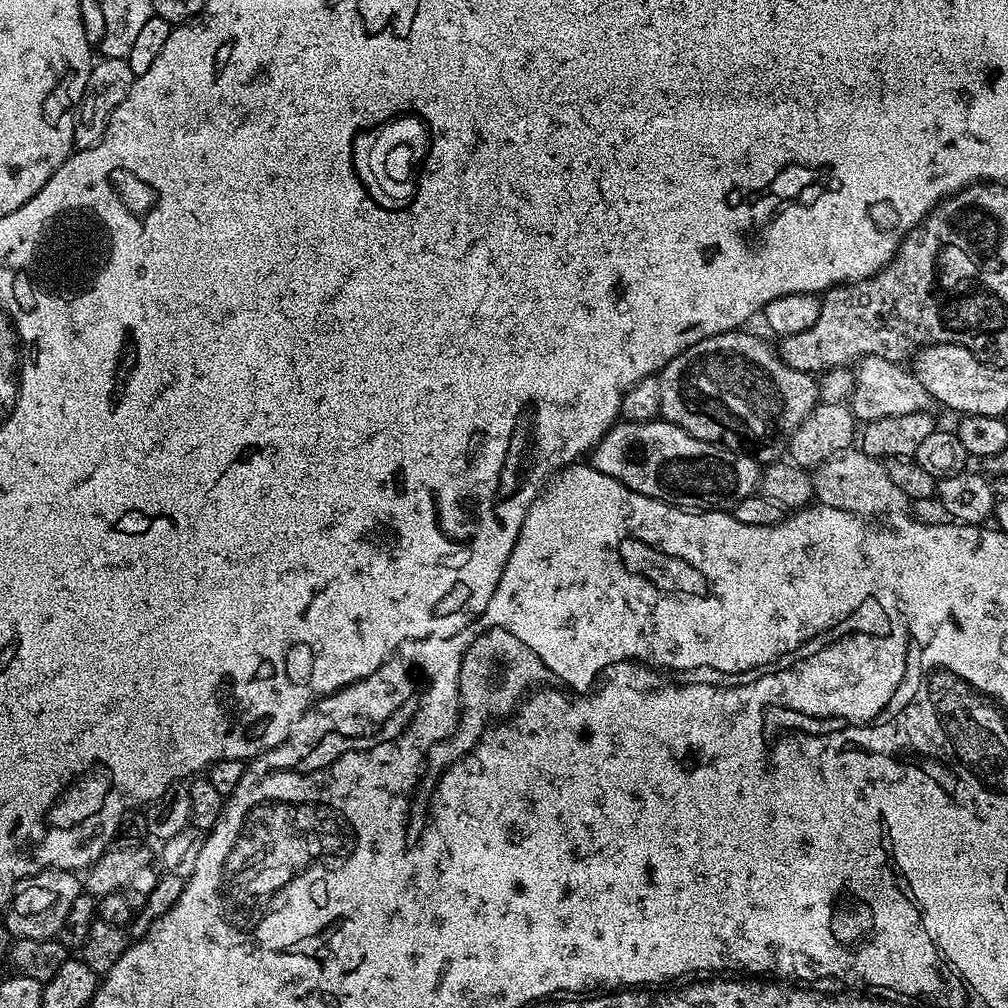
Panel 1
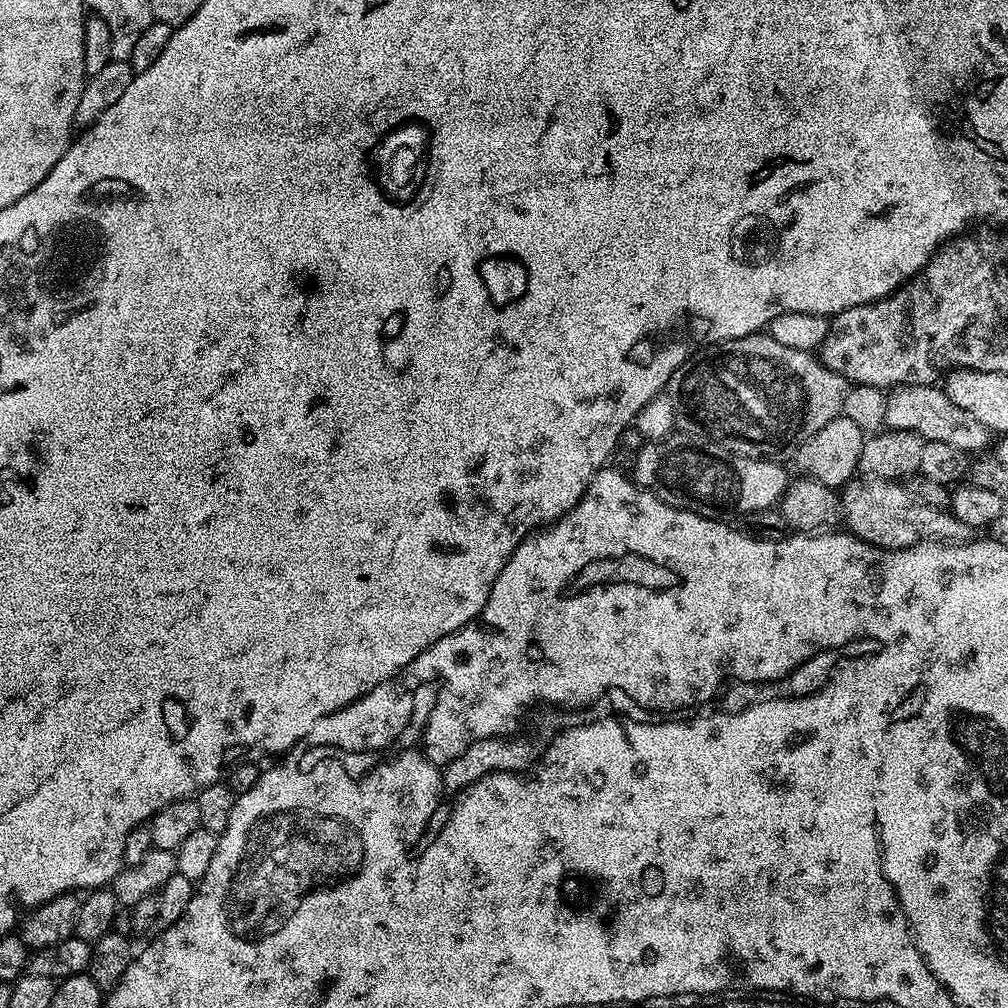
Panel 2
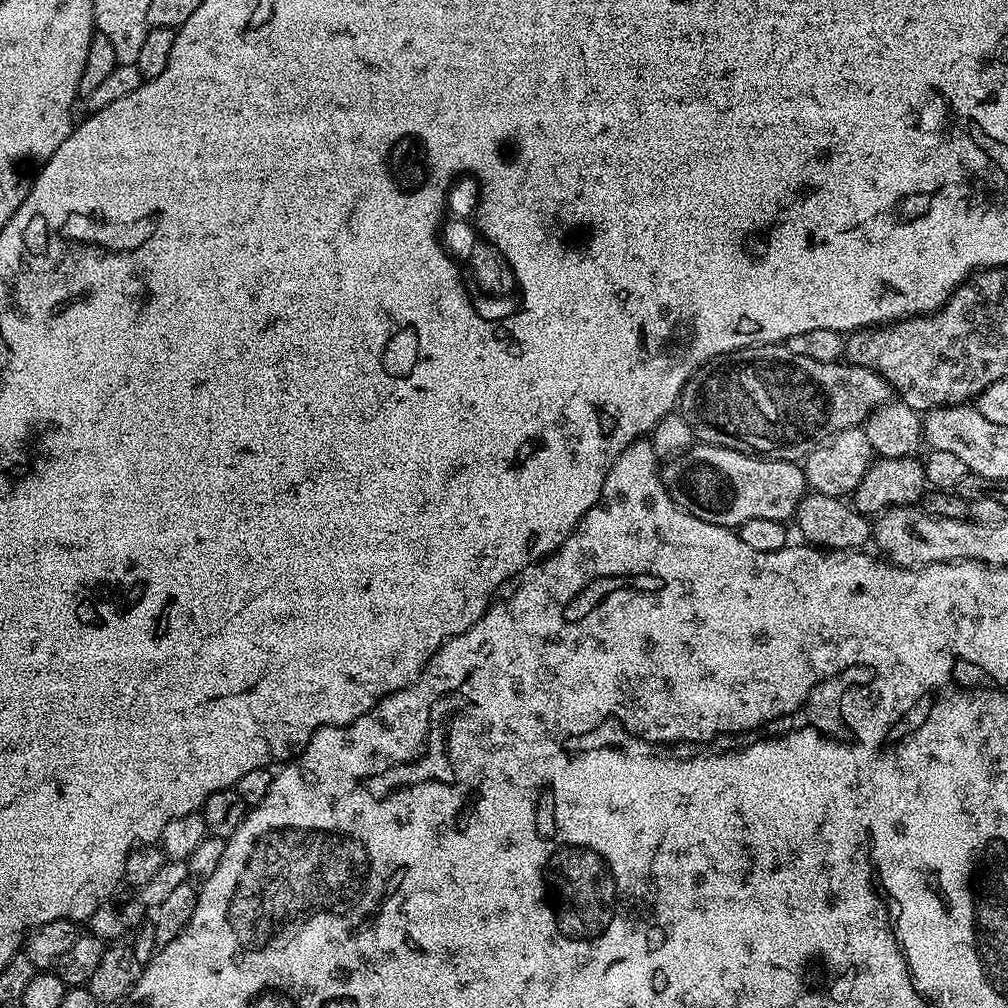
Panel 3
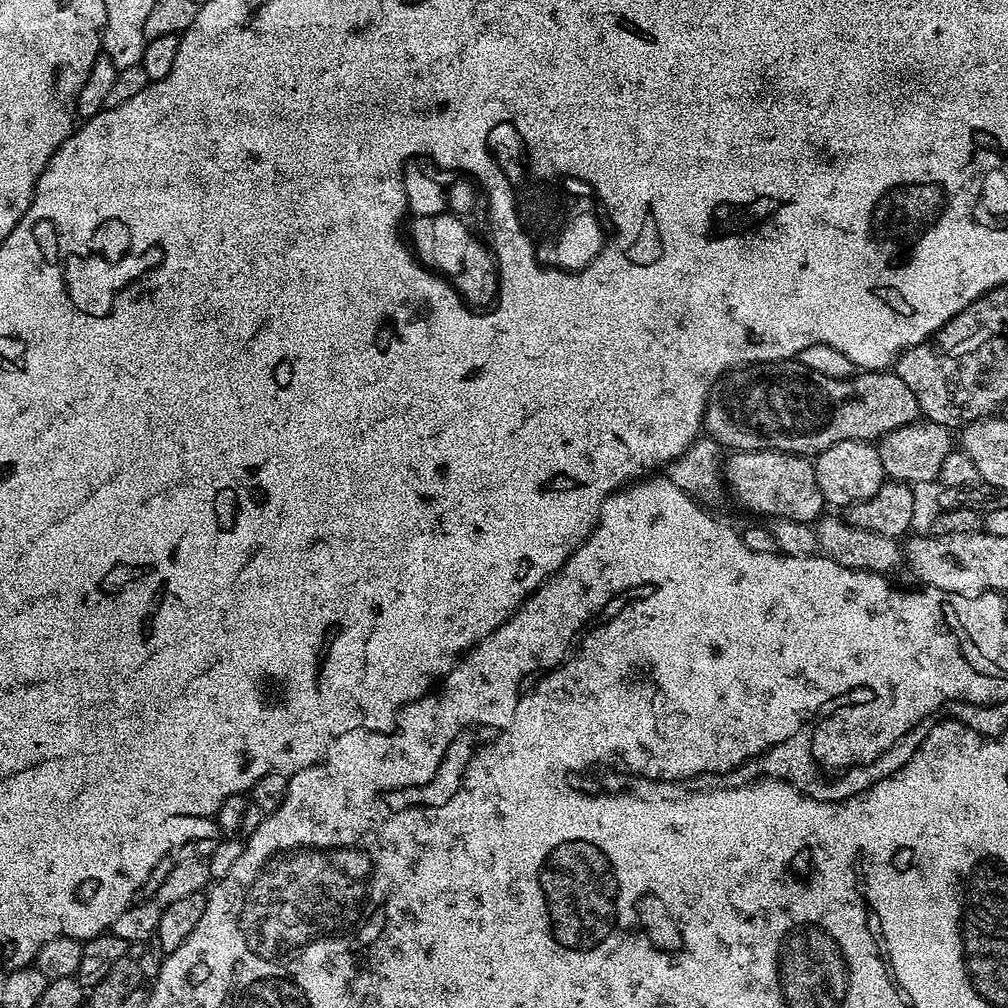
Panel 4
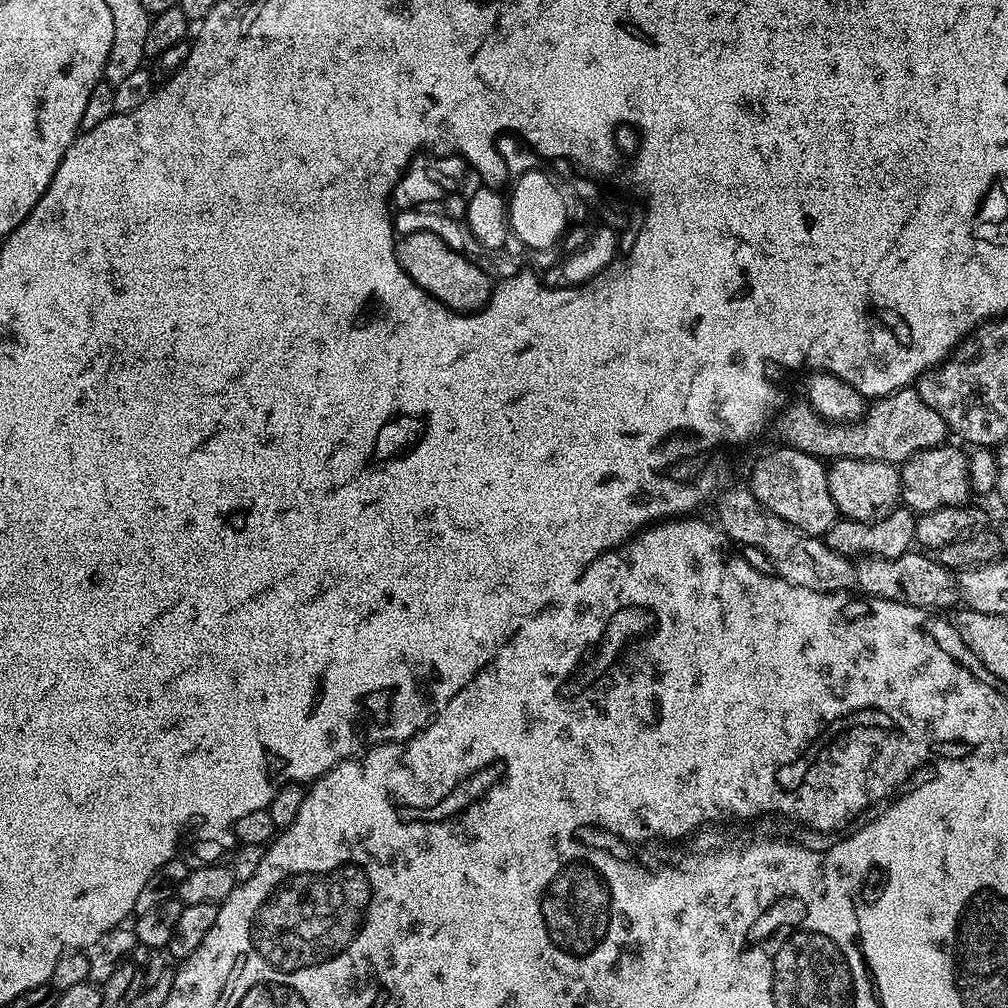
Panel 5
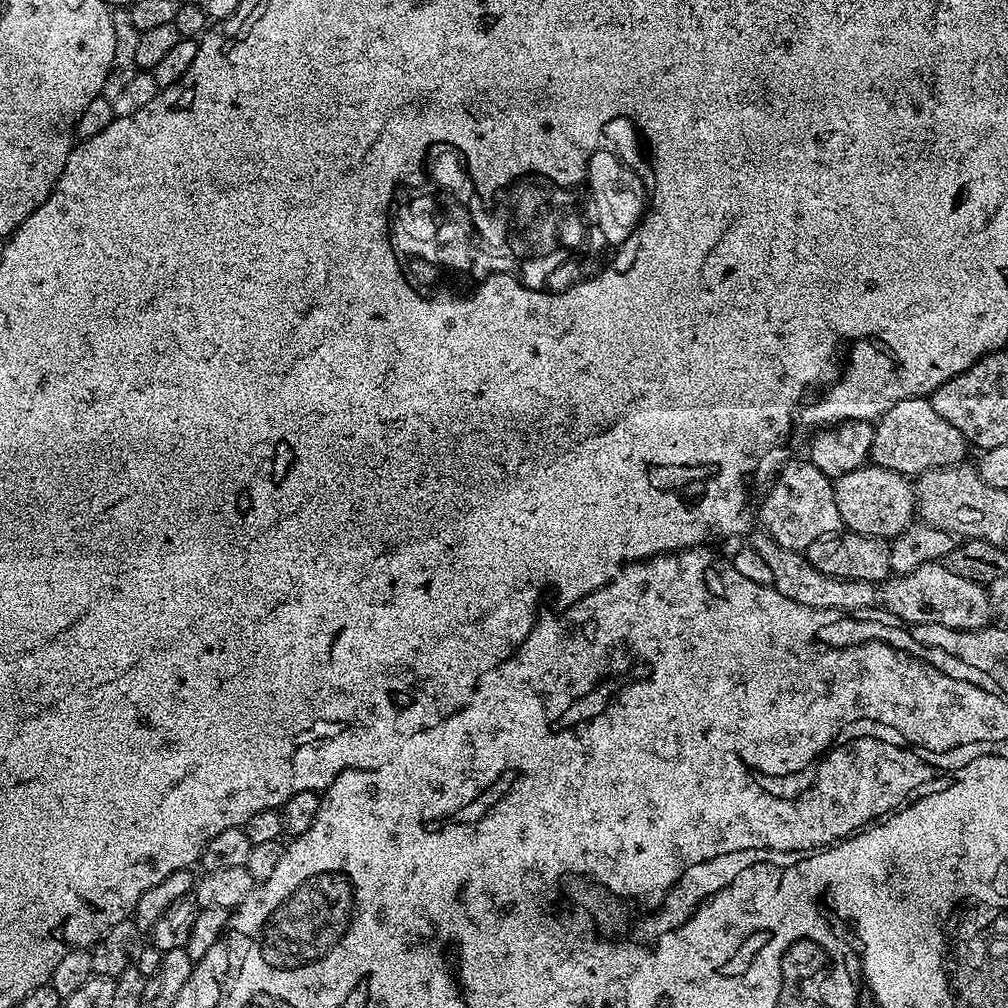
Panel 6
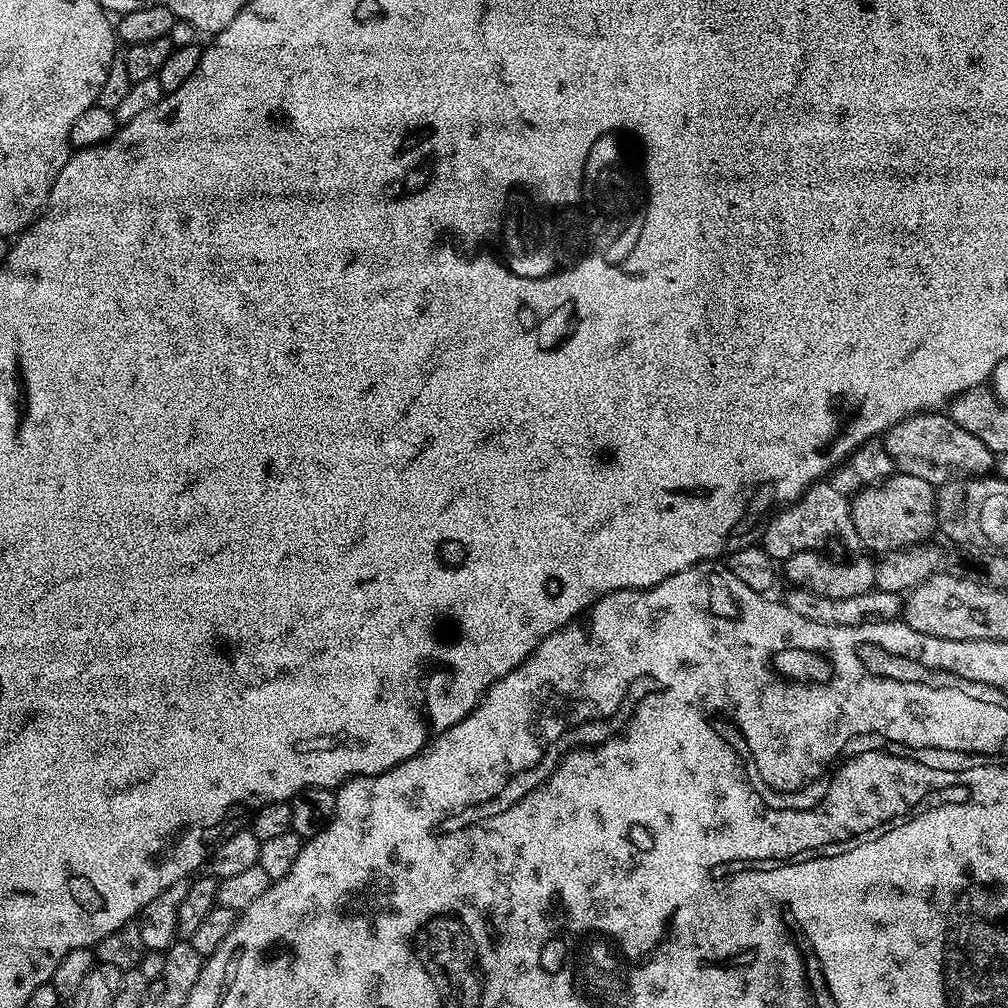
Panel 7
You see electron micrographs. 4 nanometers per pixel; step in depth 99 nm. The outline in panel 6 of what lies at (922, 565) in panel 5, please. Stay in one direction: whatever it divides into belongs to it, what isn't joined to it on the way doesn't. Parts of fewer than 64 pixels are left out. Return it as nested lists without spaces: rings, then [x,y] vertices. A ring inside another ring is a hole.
[[[940,562],[918,566],[918,570],[896,574],[883,581],[878,592],[878,600],[881,605],[884,603],[883,611],[885,613],[897,616],[903,624],[937,624],[947,628],[956,628],[959,632],[975,632],[978,628],[989,627],[994,620],[989,589],[978,582],[970,582],[970,578],[950,574],[950,570],[946,570],[943,563]]]

